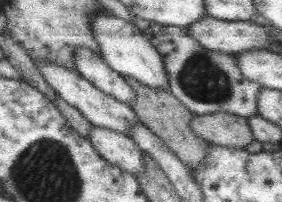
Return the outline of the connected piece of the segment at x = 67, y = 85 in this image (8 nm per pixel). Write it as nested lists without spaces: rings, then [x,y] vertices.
[[[35,62],[35,66],[36,69],[40,71],[42,78],[46,81],[46,85],[52,88],[52,91],[54,91],[59,98],[62,98],[63,102],[70,104],[70,106],[78,110],[92,125],[121,132],[127,136],[129,128],[139,121],[137,120],[135,112],[130,109],[127,104],[103,94],[73,70],[66,70],[66,68],[62,68],[62,66],[58,67],[54,64],[48,64],[48,62]]]

